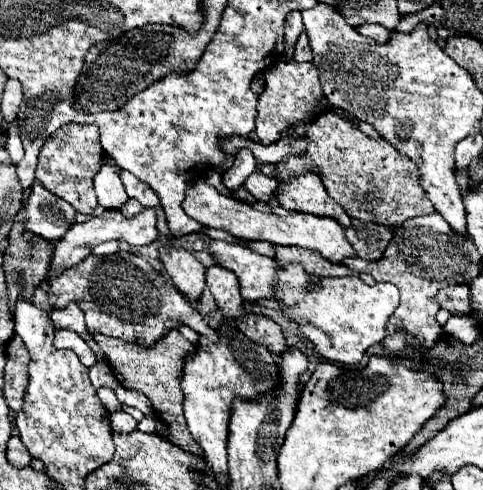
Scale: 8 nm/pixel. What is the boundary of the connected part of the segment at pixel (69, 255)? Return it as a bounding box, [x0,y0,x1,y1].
[48,209,158,277]

